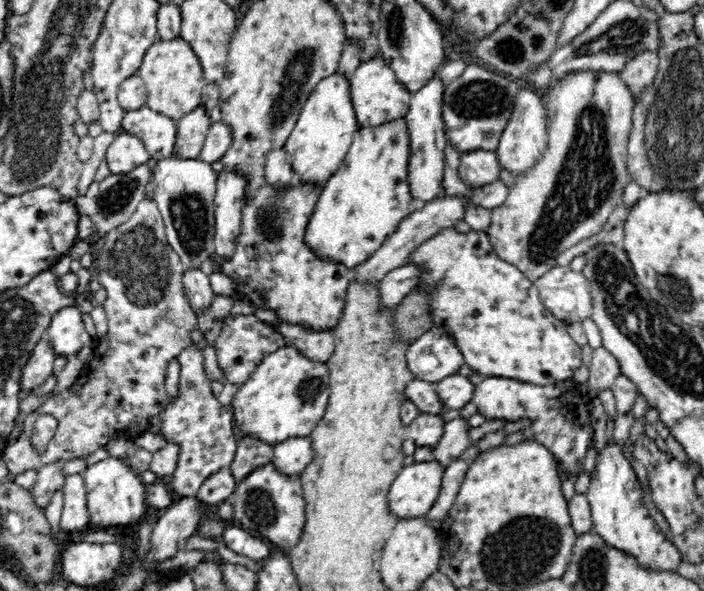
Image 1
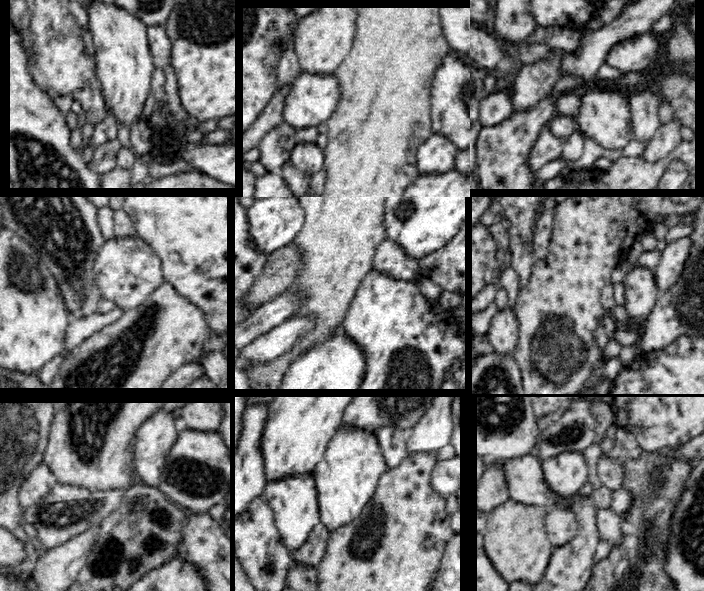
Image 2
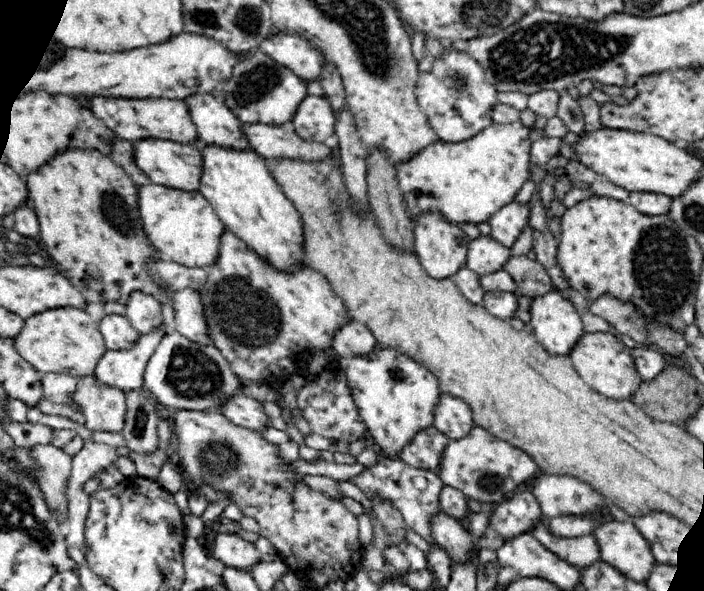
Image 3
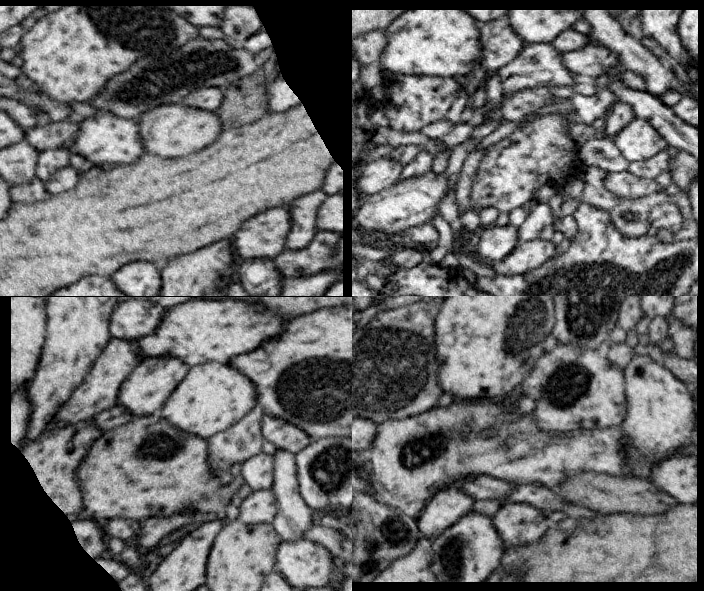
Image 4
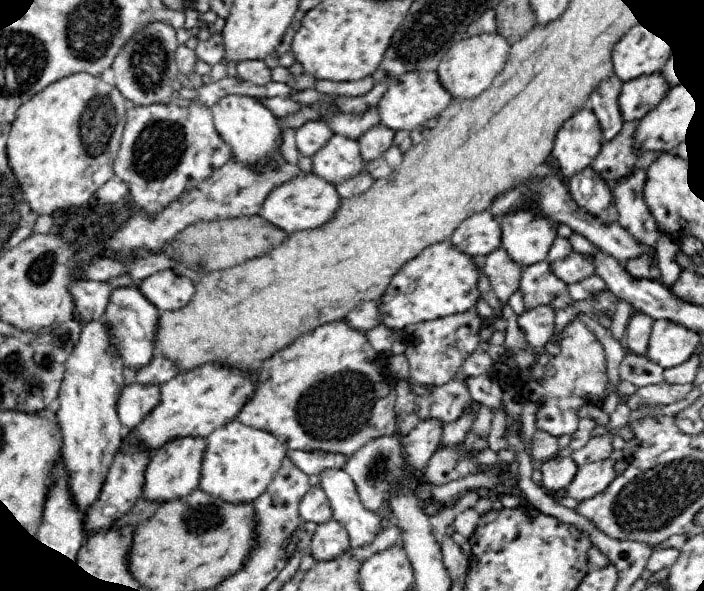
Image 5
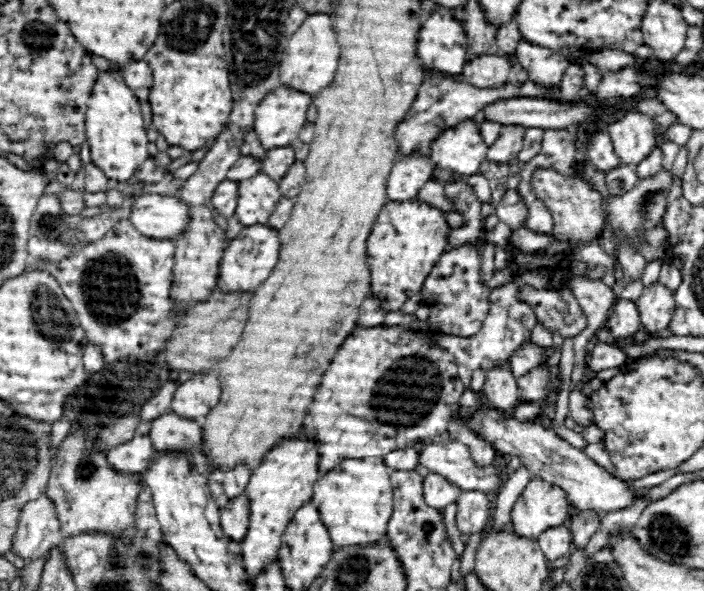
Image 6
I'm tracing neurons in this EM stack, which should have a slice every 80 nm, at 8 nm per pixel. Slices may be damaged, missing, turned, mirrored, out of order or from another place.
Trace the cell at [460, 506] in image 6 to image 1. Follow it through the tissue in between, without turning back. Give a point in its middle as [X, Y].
[190, 133]

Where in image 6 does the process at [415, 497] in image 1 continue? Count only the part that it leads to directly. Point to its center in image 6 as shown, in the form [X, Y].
[280, 117]

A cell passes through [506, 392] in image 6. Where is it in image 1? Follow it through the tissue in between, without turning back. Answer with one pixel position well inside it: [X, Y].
[198, 290]

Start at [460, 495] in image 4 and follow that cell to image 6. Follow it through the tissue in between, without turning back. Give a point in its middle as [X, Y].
[135, 457]

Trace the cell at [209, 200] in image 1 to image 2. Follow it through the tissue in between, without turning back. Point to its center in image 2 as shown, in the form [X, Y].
[503, 425]

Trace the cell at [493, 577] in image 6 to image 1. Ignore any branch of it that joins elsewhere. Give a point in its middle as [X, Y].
[172, 77]

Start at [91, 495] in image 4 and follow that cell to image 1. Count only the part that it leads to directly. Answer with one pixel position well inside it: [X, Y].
[287, 42]

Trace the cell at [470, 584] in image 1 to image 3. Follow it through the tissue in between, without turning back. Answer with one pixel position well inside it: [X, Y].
[605, 248]

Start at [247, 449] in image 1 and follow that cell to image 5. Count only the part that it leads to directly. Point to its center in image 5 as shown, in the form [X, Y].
[504, 274]

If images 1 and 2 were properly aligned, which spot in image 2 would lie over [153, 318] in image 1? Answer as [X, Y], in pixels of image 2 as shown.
[556, 294]

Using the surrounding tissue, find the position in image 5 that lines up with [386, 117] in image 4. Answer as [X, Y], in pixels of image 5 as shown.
[418, 368]

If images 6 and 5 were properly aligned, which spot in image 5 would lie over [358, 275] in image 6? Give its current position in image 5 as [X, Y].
[367, 284]

